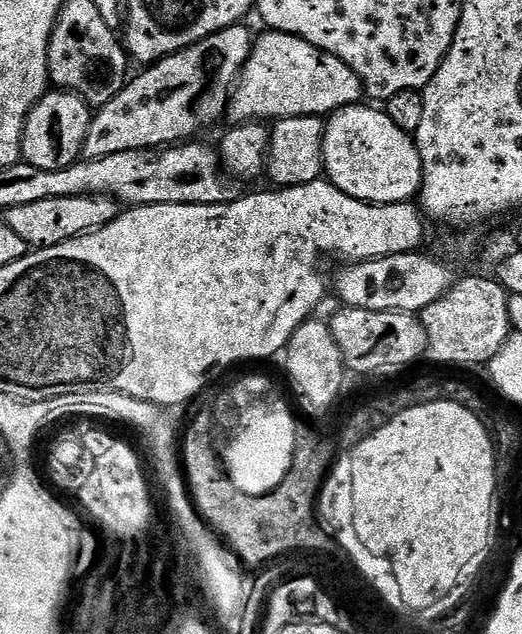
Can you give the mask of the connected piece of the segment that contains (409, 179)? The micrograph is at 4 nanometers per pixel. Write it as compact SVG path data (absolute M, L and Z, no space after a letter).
M367 103L346 105L326 118L323 126L323 171L326 180L345 191L345 195L353 195L353 199L367 201L370 205L410 202L418 198L419 189L423 186L423 164L414 136L401 131L401 127L397 127L382 108Z

